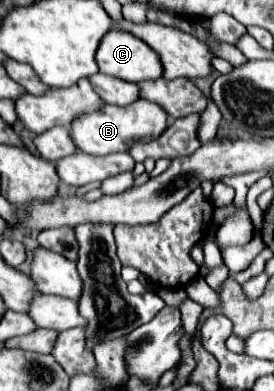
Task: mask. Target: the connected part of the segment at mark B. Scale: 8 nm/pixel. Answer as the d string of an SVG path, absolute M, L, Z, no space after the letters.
M136 100L130 106L110 106L106 104L102 110L84 114L70 126L70 136L74 144L92 156L108 156L114 152L128 152L134 142L146 142L158 138L168 128L168 114L164 108L156 106L148 100Z

